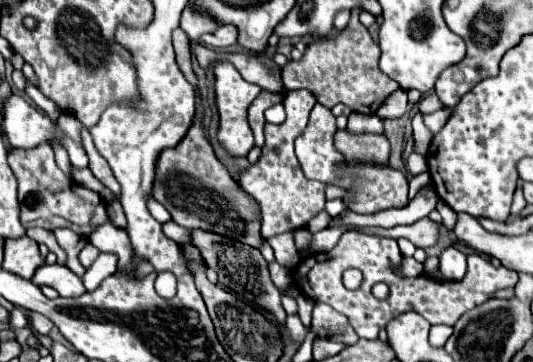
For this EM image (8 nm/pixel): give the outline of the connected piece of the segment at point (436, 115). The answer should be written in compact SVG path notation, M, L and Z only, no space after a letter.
M442 107L442 109L438 109L438 111L434 111L434 113L428 113L428 115L422 115L422 119L424 119L424 125L432 131L432 133L438 133L444 125L446 125L446 121L450 119L450 115L452 115L452 109L446 109L446 107Z

